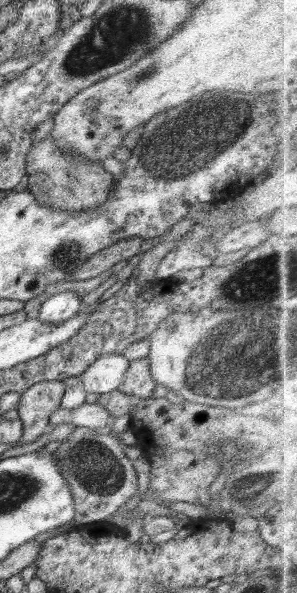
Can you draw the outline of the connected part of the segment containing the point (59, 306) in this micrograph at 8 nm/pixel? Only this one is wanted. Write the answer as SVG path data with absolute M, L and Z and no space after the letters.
M68 290L53 296L41 303L39 320L46 325L64 323L72 319L84 307L76 292Z

